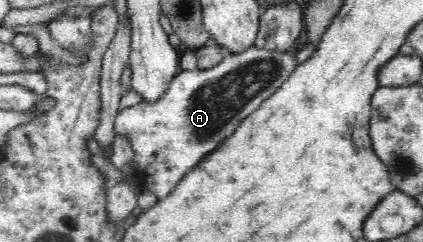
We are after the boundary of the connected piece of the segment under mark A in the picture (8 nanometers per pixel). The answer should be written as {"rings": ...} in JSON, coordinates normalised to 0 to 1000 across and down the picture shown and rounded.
{"rings":[[[608,198],[539,227],[494,289],[428,293],[378,417],[291,446],[272,488],[270,541],[307,574],[319,620],[336,769],[374,826],[411,785],[430,727],[511,620],[634,397],[702,281],[700,231]]]}

